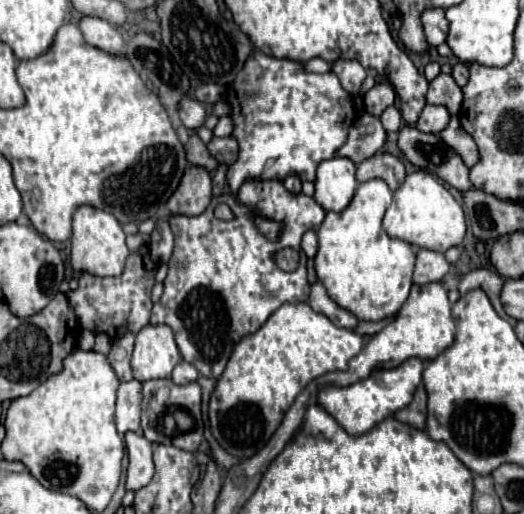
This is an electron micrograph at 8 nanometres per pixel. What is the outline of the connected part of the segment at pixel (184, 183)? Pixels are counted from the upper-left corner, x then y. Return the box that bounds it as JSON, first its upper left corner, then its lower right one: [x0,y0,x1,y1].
[166,166,212,216]

